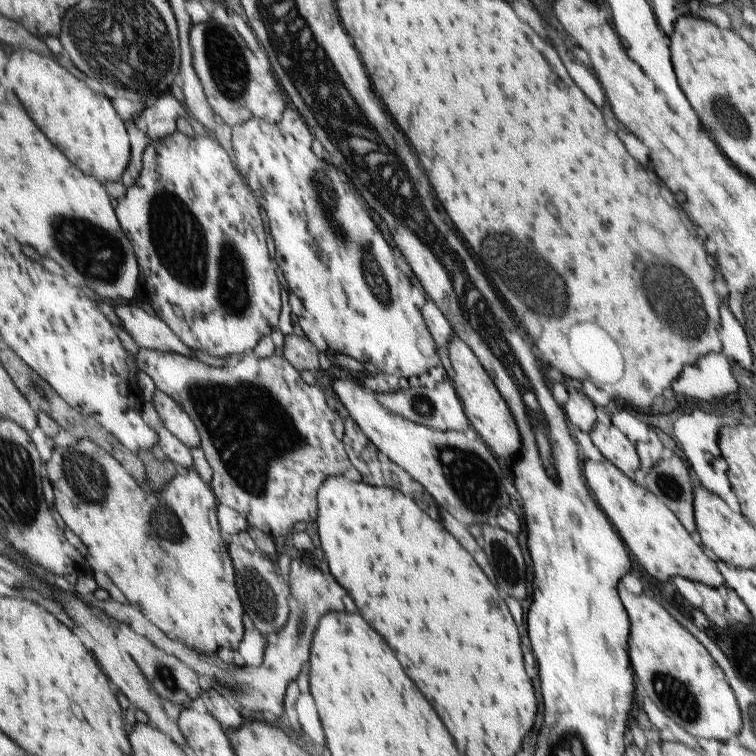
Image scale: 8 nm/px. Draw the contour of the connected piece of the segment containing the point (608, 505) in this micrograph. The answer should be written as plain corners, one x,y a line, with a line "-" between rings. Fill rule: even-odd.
606,458
602,462
585,459
584,466
588,486
591,486
608,518
615,523
616,530
623,535
624,542
627,542
642,570
646,570
656,580
668,582
668,586
674,577
708,586
724,584
725,578
716,570
716,564
704,554
704,550
692,540
679,518
655,494
636,484

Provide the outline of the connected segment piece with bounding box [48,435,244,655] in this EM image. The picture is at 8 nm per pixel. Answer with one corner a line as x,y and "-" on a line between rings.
79,435
79,441
76,446
55,446
52,450
52,458
49,460
48,468
49,480
54,488
55,504
59,514
64,518
67,526
82,538
84,544
88,544
88,548
92,552
91,566
94,566
96,570
108,572
116,580
115,584
118,584
124,590
122,592
123,598
128,596
132,600
132,604
136,604
144,612
148,612
148,616
152,616
152,620
160,620
156,624
162,626
162,630
166,630
174,638
184,638
188,642
188,646
192,646
192,649
198,653
214,655
223,647
238,650
239,644
242,642
242,634
244,634
242,632
242,612
244,610
242,610
240,596
238,596
238,590
236,590
236,580
234,580
236,576
234,576
234,568
232,568
230,556
228,556
229,548
226,548
226,544
224,544
224,540
220,536
220,526
218,526
217,517
217,506
220,502
216,498
215,491
211,489
211,485
202,480
202,477
193,466
180,473
170,483
170,486
165,488
164,492
157,493
149,486
141,484
139,479
111,451
106,450
104,446
92,439
86,440
85,435
82,435
81,442
81,435

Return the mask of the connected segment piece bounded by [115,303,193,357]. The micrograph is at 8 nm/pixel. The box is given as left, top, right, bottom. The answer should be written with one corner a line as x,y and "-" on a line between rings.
122,304
115,312
126,329
137,340
141,349
173,352
193,356
192,350
176,336
176,332
160,315
154,316
136,304

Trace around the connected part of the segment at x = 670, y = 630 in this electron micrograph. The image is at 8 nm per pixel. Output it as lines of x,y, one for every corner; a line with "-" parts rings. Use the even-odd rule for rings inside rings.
620,588
620,598
624,598
624,606
628,606
628,614
632,614
632,666
636,666
636,678
644,684
650,700
672,720
693,737
715,738
726,742
738,738
743,730
743,715
732,688
726,682
720,666
708,654
708,650
674,618
670,616
654,598
636,596
626,588

